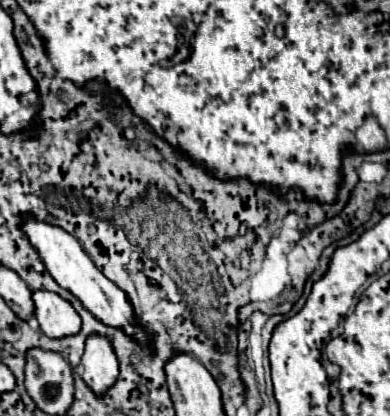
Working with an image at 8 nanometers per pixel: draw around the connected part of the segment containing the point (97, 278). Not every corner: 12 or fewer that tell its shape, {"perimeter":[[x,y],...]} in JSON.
{"perimeter":[[22,215],[22,231],[54,281],[106,325],[140,343],[126,293],[78,239]]}

